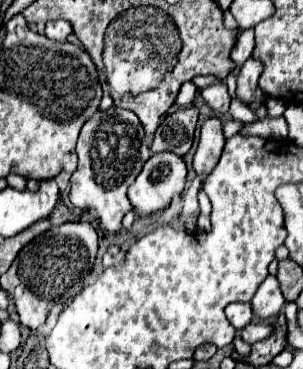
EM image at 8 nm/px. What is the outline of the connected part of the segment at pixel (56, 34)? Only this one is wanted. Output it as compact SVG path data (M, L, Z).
M55 21L53 27L45 27L45 37L53 41L65 41L69 33L73 33L73 29L67 21Z

